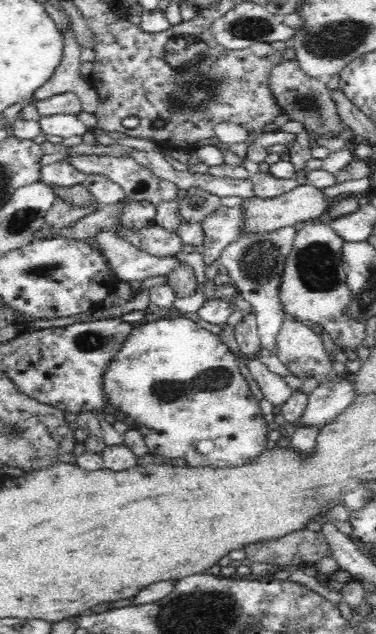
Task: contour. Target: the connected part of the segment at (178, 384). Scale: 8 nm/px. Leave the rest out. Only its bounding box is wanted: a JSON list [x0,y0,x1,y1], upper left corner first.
[104,317,273,468]

